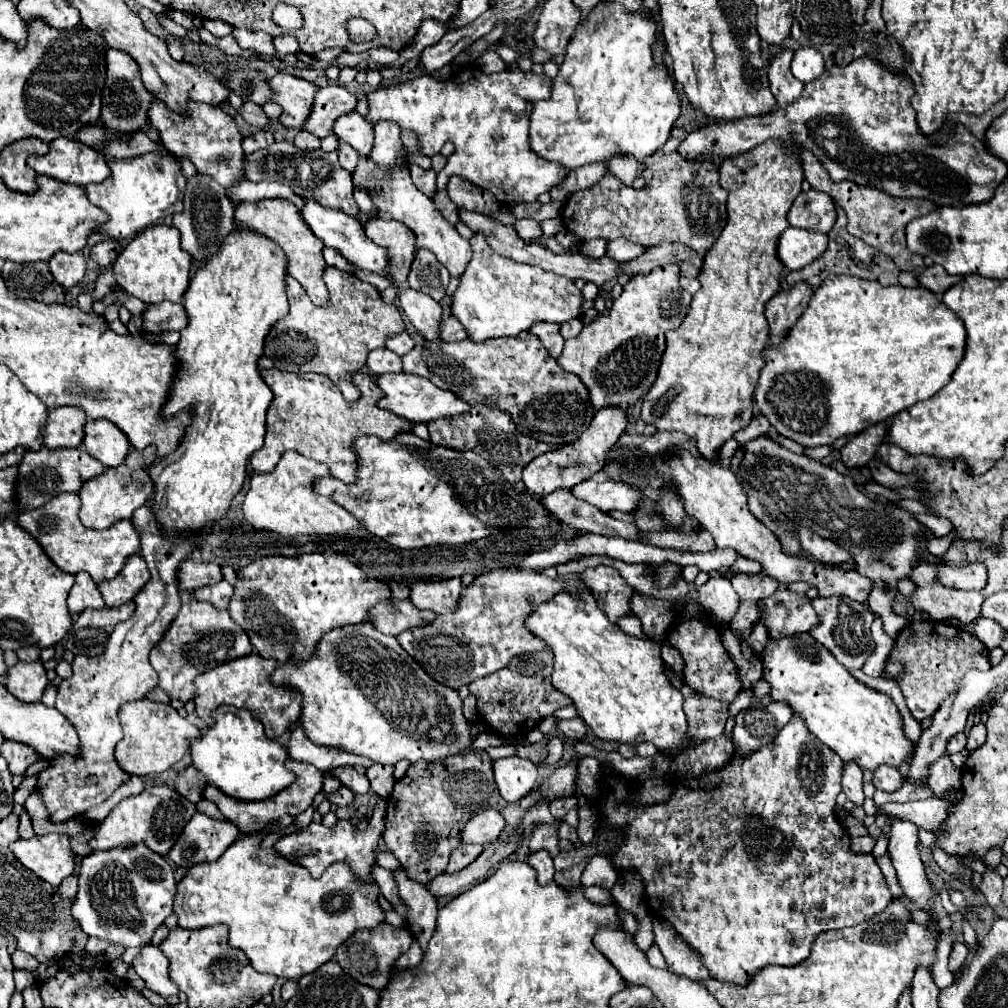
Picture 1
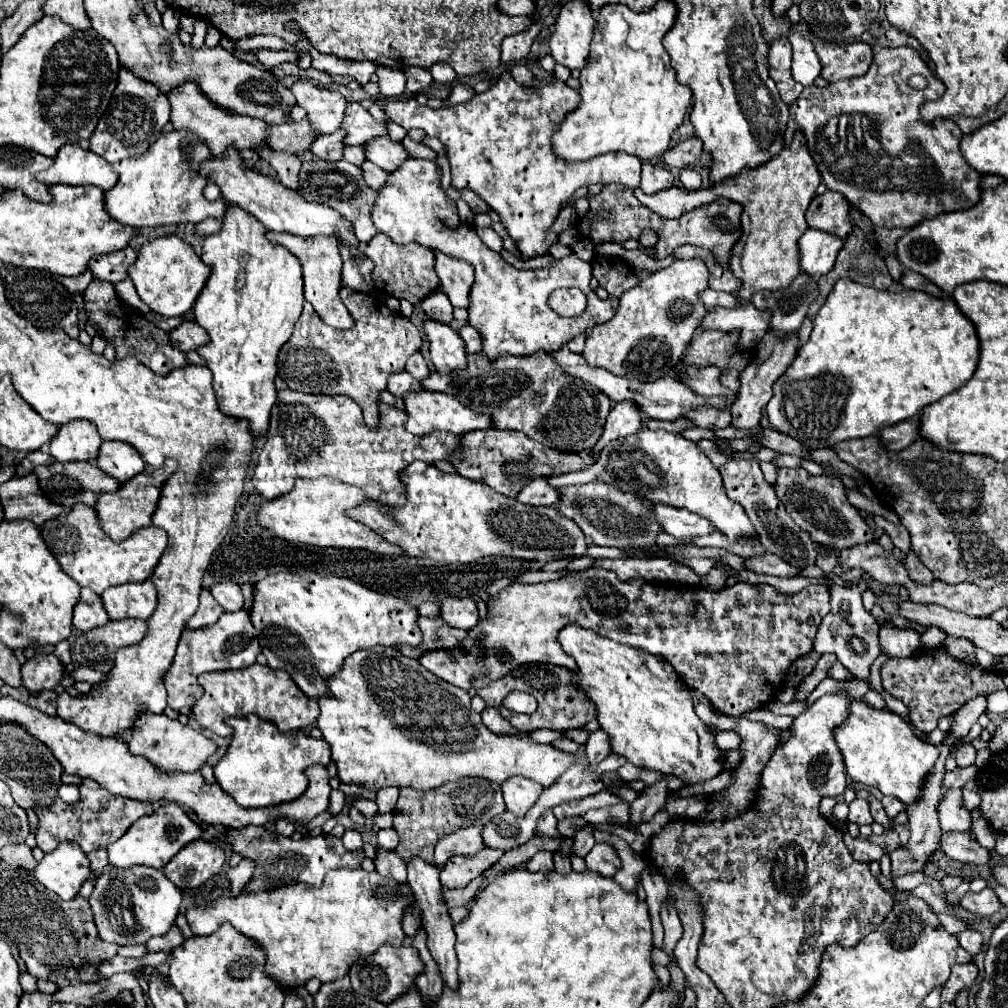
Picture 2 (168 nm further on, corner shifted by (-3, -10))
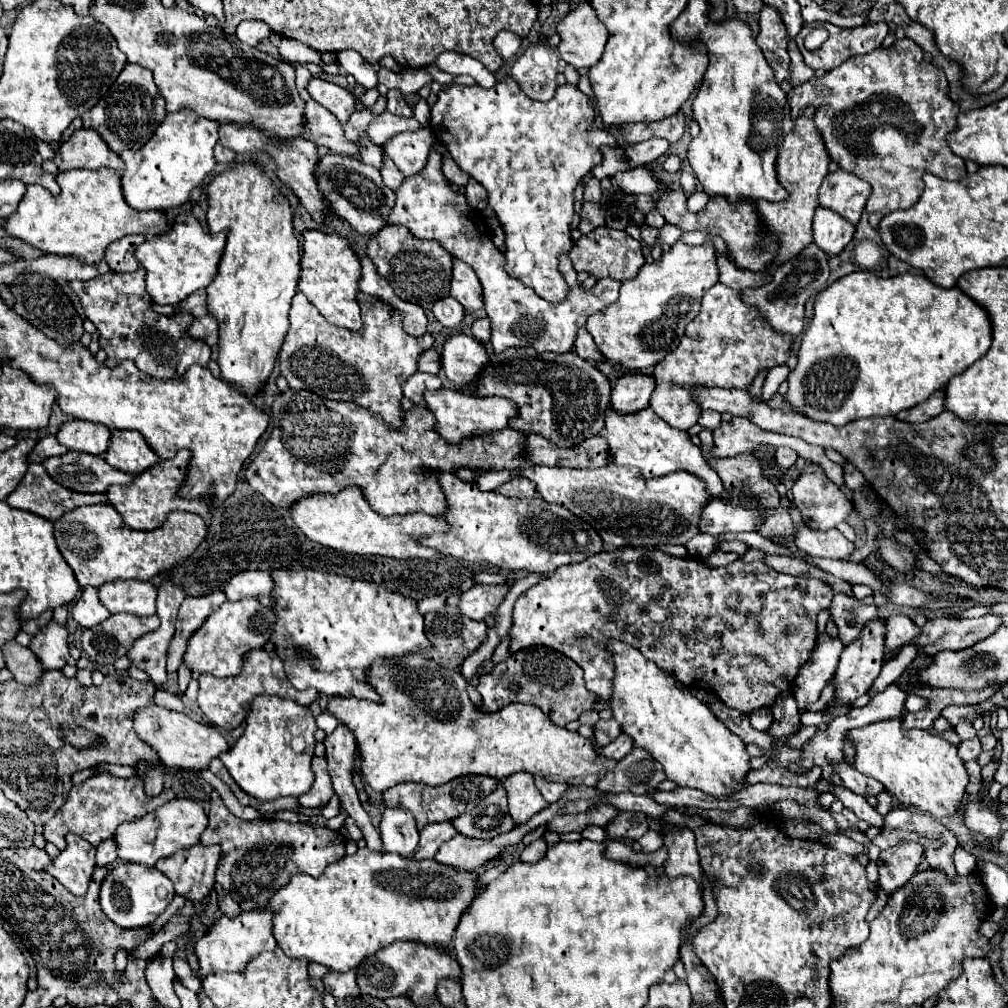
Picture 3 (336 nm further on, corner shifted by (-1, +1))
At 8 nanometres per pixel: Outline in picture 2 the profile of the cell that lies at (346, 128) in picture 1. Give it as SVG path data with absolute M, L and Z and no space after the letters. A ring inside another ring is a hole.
M387 136L371 140L371 144L365 144L365 150L367 150L367 160L383 168L385 172L395 172L407 158L411 158L401 142L393 142Z

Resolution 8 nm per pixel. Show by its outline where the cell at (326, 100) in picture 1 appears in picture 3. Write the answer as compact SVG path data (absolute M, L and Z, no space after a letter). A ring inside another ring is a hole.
M383 111L369 123L369 137L373 139L373 143L381 145L399 131L419 131L419 129L421 125L415 119L397 117L397 115L391 115L389 111Z

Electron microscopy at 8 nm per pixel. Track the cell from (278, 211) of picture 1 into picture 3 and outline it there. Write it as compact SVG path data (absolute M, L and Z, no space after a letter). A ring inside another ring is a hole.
M305 229L303 237L303 259L301 259L301 279L299 289L307 299L319 309L319 313L333 325L359 329L363 325L359 317L359 305L355 301L357 281L361 277L361 267L351 245L339 233L325 233L321 229Z

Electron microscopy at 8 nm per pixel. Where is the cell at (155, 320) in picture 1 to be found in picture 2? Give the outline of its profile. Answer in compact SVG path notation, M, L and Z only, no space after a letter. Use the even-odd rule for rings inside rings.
M183 322L179 328L169 332L169 340L181 352L197 350L199 346L209 342L209 334L197 322Z

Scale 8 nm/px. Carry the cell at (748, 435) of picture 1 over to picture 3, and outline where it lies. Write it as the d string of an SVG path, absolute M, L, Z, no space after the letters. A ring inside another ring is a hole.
M793 502L789 504L789 513L795 527L795 545L811 557L827 559L847 559L855 545L847 541L837 529L831 531L811 531L803 523L802 516Z

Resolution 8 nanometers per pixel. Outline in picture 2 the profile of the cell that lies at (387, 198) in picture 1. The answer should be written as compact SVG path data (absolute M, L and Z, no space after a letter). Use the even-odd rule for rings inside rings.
M435 252L435 272L441 280L441 290L449 296L453 306L467 308L473 286L473 268L463 260L455 260Z

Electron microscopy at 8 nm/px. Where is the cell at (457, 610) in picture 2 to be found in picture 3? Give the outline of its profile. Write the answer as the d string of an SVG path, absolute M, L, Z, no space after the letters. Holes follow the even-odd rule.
M475 585L461 595L459 609L471 619L485 619L485 615L495 613L495 607L505 597L505 585Z

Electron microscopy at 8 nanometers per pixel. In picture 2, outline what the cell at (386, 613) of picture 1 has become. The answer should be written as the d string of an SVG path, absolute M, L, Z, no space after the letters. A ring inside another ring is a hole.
M419 618L419 628L423 632L421 650L453 650L467 638L465 630L449 626L443 618Z

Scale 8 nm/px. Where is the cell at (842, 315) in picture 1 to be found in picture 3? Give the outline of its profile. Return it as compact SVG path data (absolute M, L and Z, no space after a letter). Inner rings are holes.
M853 271L853 273L845 275L845 277L841 277L841 281L831 283L825 291L821 291L815 297L815 313L813 313L813 319L811 319L805 335L803 335L801 347L797 351L797 365L795 365L795 369L789 371L789 377L787 377L787 385L789 387L787 387L787 393L785 393L783 399L785 399L785 403L793 411L803 413L803 415L807 415L813 421L825 421L825 423L839 425L839 427L841 425L847 425L849 421L861 419L861 417L887 417L887 415L897 415L899 411L909 409L909 407L925 401L925 397L929 397L937 389L943 389L953 375L959 375L967 367L971 367L977 359L981 359L987 353L989 347L991 347L991 325L989 325L989 317L987 317L985 309L981 309L961 289L957 289L957 287L951 287L951 289L937 287L937 285L933 285L923 275L905 273L905 275L897 275L897 277L883 279L883 277L877 277L871 271Z

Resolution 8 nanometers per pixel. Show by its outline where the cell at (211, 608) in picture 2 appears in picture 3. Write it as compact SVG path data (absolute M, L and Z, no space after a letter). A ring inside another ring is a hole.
M223 591L209 593L205 597L187 597L183 605L179 607L179 617L177 617L177 631L173 635L173 641L169 645L169 655L167 655L167 671L175 673L177 667L181 665L181 657L185 653L187 639L201 627L201 623L225 603L227 597Z

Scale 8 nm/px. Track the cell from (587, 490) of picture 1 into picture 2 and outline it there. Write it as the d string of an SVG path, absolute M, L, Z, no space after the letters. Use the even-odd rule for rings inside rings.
M655 504L655 512L659 512L659 524L663 524L663 530L675 538L693 540L697 536L707 536L707 534L715 532L715 528L709 520L705 520L699 514L693 514L685 508Z

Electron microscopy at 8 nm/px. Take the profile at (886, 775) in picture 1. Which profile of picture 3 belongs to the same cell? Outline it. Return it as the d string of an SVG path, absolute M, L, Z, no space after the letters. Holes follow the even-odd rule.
M881 791L879 795L877 795L877 811L885 817L889 811L891 811L891 807L893 807L893 797L887 793L887 791Z

